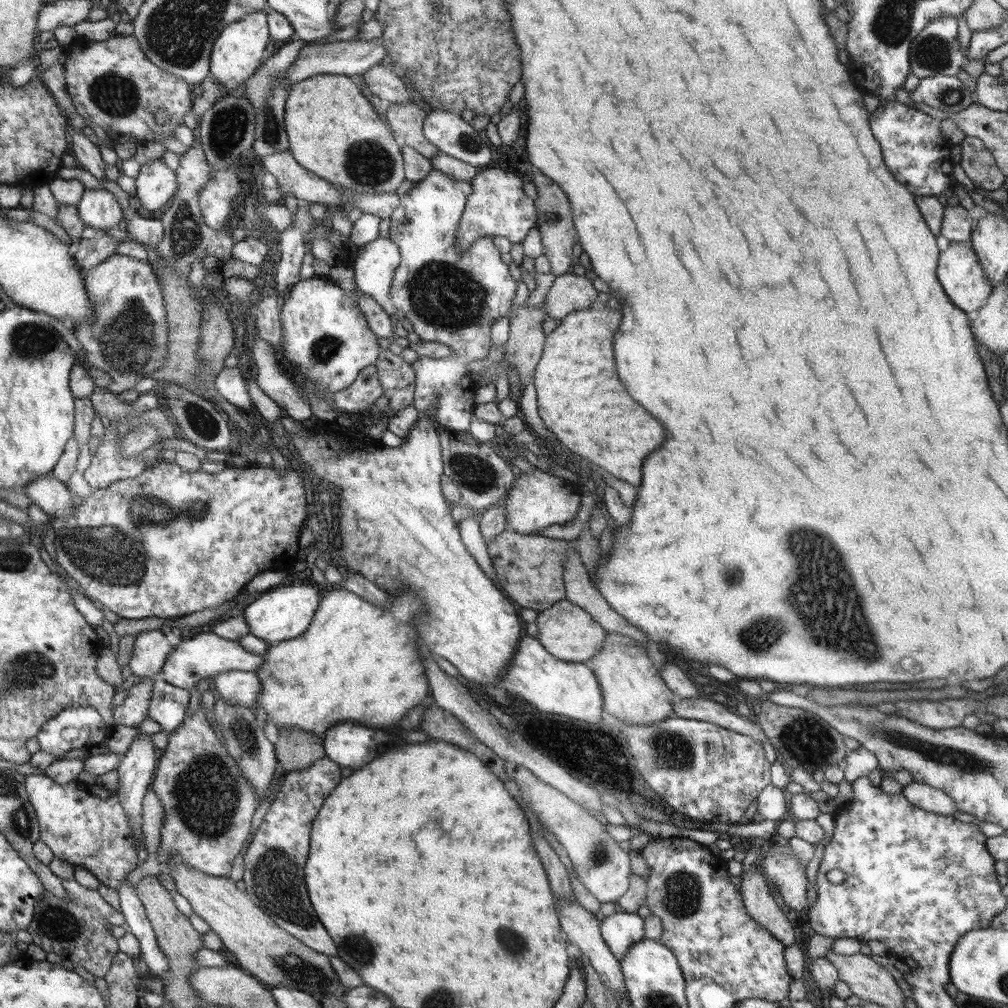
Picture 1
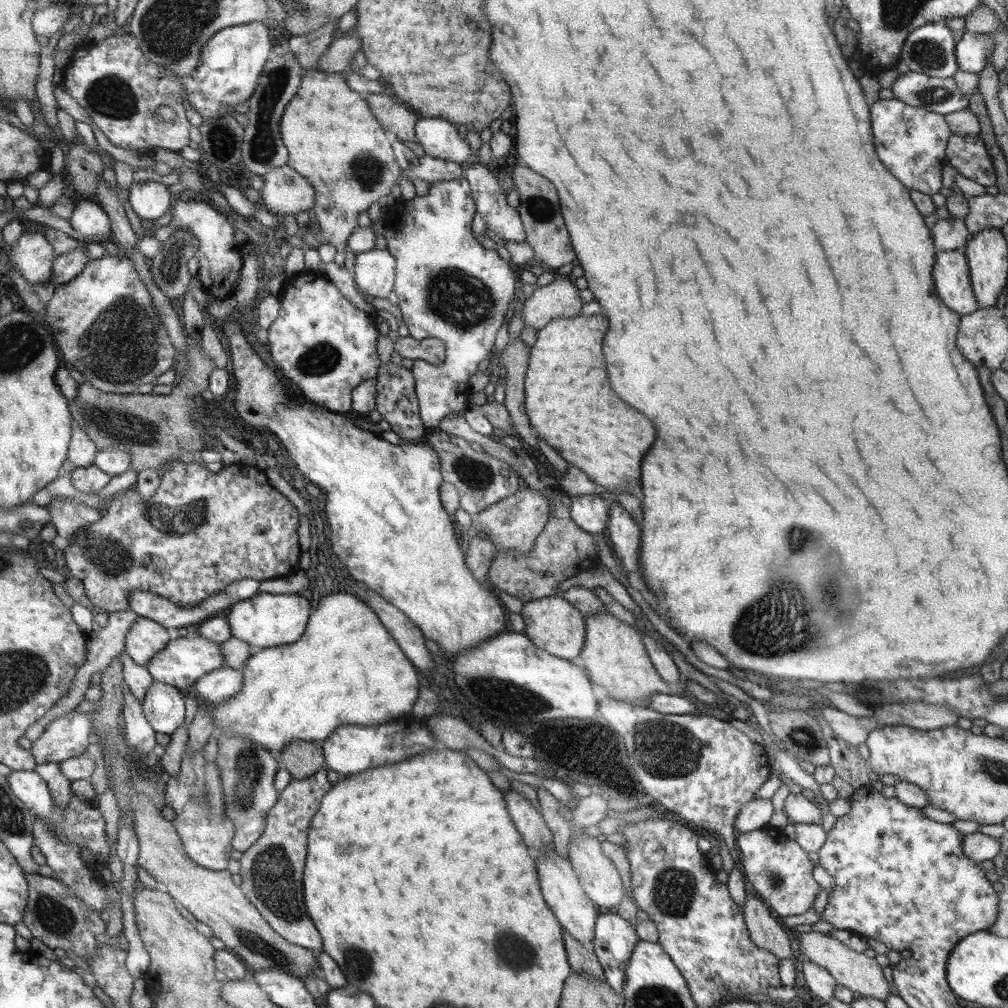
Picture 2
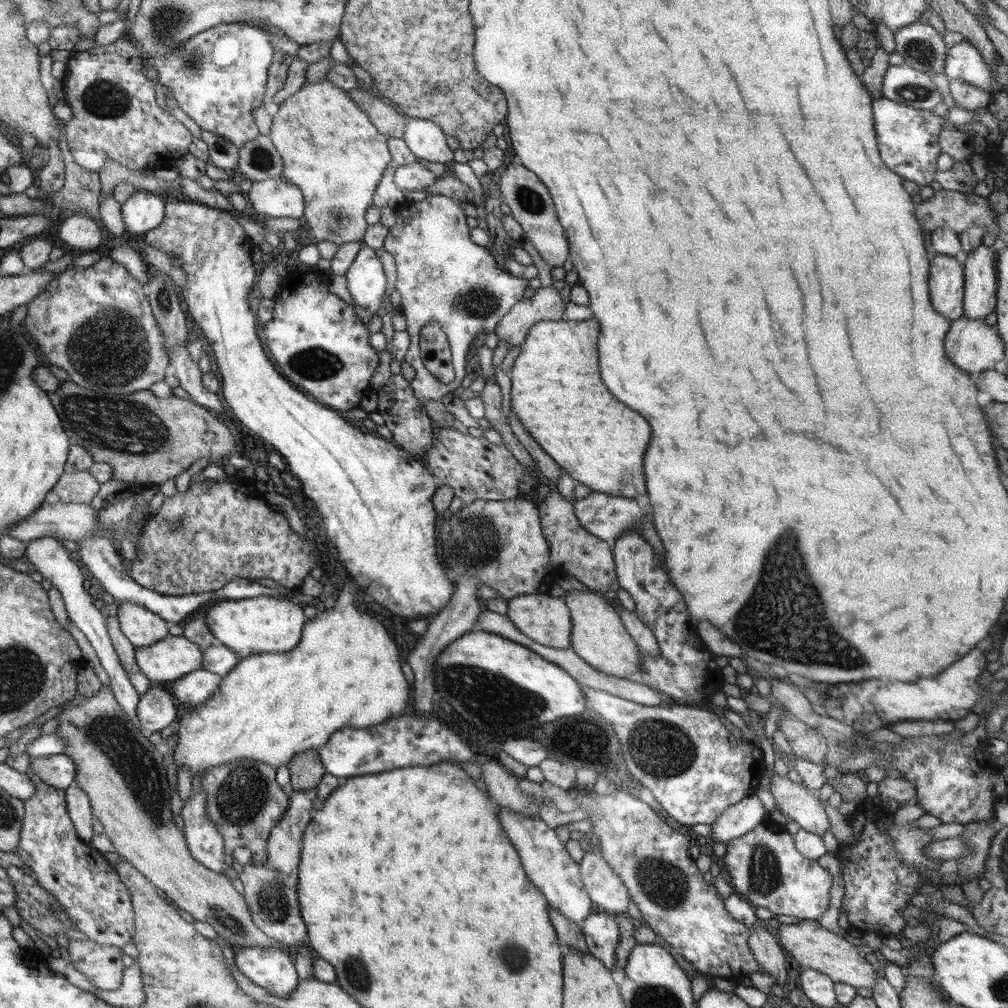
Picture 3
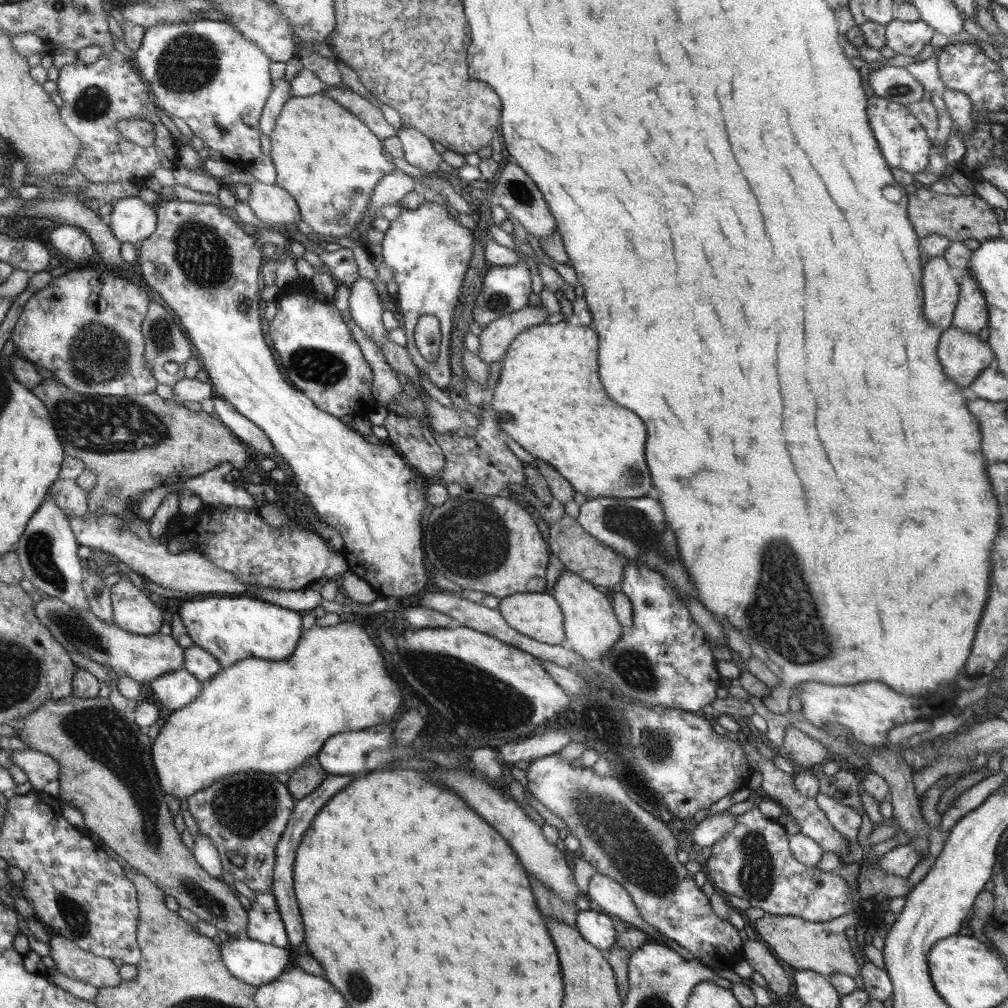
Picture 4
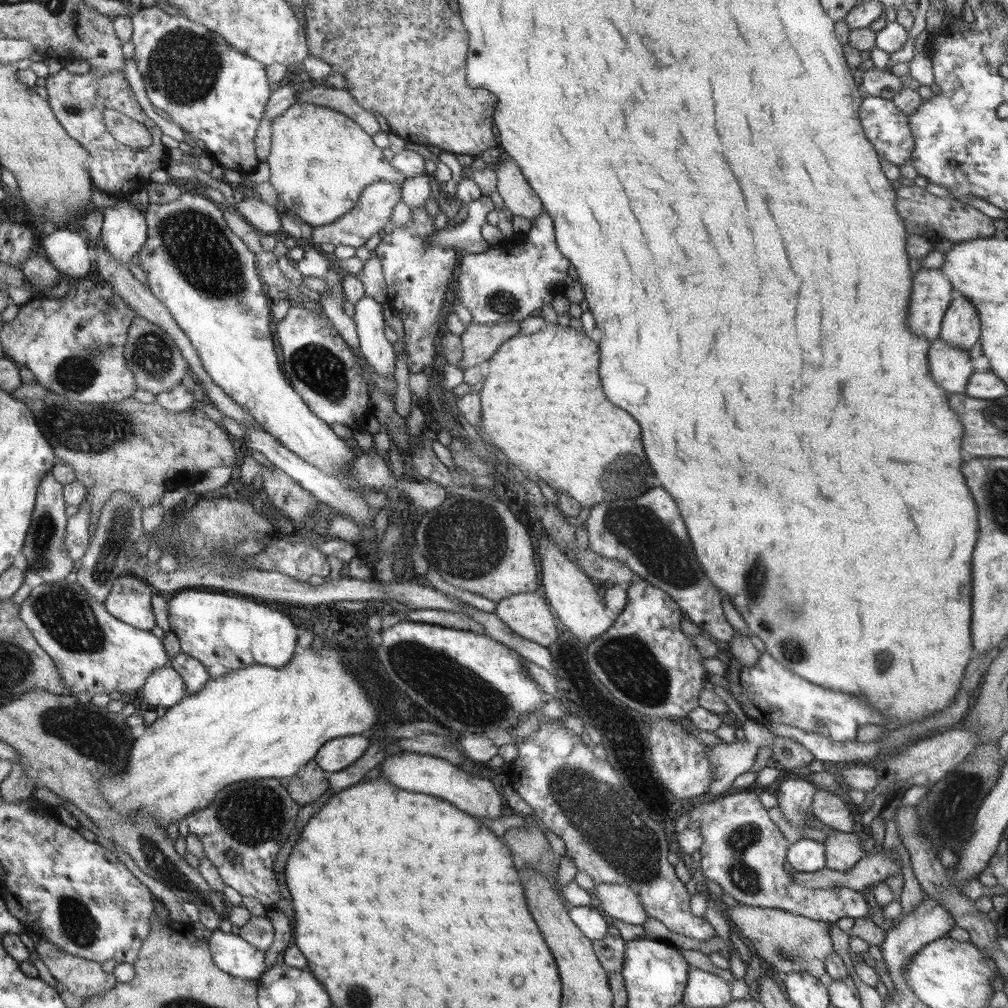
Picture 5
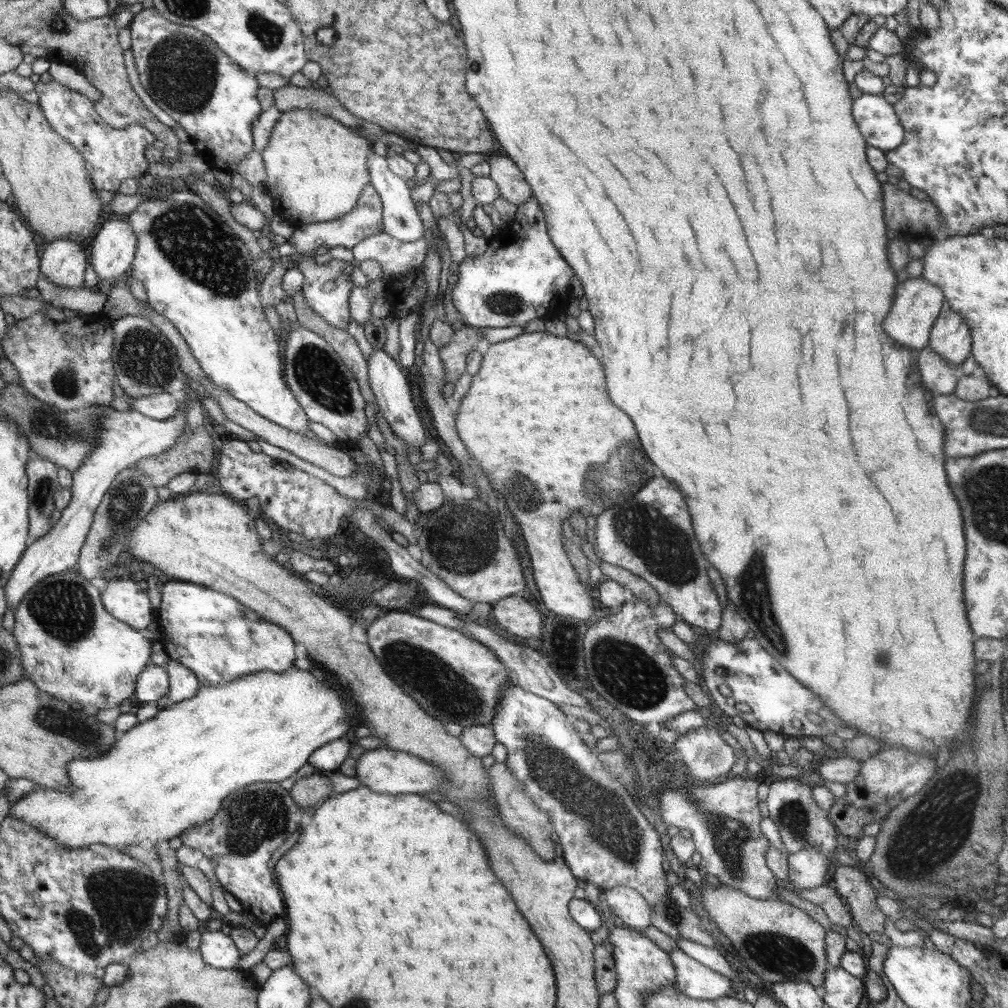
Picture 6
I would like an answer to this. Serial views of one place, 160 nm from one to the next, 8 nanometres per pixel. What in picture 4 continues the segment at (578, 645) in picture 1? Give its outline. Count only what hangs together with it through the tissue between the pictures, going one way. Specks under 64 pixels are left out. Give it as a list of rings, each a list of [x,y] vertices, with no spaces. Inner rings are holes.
[[[520,592],[500,600],[498,612],[517,631],[533,640],[562,645],[562,608],[549,593]]]

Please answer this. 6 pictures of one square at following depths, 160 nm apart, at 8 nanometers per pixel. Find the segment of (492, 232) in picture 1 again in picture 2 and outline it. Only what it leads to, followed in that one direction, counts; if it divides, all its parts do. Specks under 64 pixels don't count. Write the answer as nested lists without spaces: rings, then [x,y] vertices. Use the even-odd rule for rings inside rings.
[[[471,161],[463,168],[463,177],[472,185],[475,209],[480,212],[487,227],[502,239],[524,242],[526,232],[518,209],[508,205],[507,194],[500,189],[494,172]]]

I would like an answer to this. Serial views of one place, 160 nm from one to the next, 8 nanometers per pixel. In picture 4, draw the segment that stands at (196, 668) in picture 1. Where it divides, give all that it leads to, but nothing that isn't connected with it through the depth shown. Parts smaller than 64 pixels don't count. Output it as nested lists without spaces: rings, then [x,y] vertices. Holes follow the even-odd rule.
[[[48,595],[34,607],[38,621],[45,625],[52,637],[57,638],[66,651],[82,653],[86,658],[107,666],[116,674],[118,680],[123,674],[132,677],[136,682],[148,683],[158,676],[181,669],[185,662],[185,650],[176,643],[172,636],[161,633],[152,636],[140,636],[123,629],[116,623],[102,622],[90,612],[78,612],[62,600]]]

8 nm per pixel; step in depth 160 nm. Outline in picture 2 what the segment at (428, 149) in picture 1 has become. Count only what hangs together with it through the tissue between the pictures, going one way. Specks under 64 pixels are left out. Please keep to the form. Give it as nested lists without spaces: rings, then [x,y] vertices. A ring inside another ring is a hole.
[[[385,94],[365,95],[364,99],[372,106],[373,114],[381,122],[391,137],[398,137],[406,142],[417,142],[416,126],[421,115],[404,106],[394,97]]]

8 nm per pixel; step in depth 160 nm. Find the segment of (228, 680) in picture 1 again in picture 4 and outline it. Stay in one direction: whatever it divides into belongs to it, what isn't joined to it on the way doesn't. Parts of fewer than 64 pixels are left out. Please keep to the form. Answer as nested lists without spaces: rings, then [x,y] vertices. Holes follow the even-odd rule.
[[[184,667],[172,673],[158,676],[150,682],[155,702],[163,709],[176,711],[188,706],[202,690],[203,683]]]

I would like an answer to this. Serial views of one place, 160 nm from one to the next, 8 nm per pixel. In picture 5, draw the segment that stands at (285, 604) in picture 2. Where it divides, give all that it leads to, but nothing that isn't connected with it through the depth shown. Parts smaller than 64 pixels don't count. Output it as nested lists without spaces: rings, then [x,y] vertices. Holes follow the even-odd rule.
[[[192,588],[192,590],[182,590],[171,594],[170,596],[166,596],[166,601],[168,603],[168,621],[170,623],[170,630],[173,634],[178,636],[181,653],[199,660],[206,667],[206,670],[212,679],[219,679],[221,676],[229,674],[229,672],[241,670],[241,668],[253,666],[256,663],[264,666],[268,665],[272,668],[272,670],[284,668],[294,657],[294,648],[296,648],[296,626],[294,626],[294,621],[292,621],[292,618],[288,617],[288,615],[282,614],[282,612],[278,612],[278,610],[268,608],[268,606],[265,606],[264,602],[250,600],[250,598],[246,598],[244,596],[234,596],[228,592],[198,588]]]

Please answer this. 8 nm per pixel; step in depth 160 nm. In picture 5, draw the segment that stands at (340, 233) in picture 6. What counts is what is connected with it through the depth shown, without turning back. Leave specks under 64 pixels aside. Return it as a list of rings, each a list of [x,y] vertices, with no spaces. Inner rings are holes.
[[[381,181],[371,184],[361,192],[361,198],[358,199],[352,211],[347,212],[329,225],[314,227],[310,242],[315,246],[326,242],[333,244],[335,247],[344,245],[355,249],[365,246],[372,236],[378,234],[382,229],[389,228],[389,218],[394,210],[394,205],[400,200],[401,188],[396,183]]]

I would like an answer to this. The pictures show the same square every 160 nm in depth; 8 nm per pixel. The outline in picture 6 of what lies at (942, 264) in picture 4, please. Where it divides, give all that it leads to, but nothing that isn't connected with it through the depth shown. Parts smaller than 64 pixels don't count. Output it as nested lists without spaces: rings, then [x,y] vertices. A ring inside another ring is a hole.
[[[921,276],[910,277],[899,282],[895,286],[893,301],[890,310],[882,321],[882,328],[886,334],[902,346],[911,350],[922,350],[929,343],[929,336],[934,321],[940,314],[940,308],[944,304],[944,295],[941,288],[931,282],[927,282]]]

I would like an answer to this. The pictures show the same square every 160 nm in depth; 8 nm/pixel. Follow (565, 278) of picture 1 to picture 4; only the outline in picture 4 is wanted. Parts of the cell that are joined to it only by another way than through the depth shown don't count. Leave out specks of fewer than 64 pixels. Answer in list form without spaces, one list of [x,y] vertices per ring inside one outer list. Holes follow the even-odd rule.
[[[530,305],[521,311],[493,320],[482,328],[479,335],[478,356],[486,364],[501,360],[518,334],[527,328],[545,323],[549,315],[544,305],[536,307]]]

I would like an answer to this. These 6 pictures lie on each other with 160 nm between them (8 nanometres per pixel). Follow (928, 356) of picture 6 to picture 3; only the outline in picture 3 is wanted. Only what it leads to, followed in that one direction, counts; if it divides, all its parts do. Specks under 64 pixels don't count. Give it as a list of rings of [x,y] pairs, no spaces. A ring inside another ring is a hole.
[[[963,316],[951,321],[950,330],[944,337],[943,345],[949,360],[968,374],[994,370],[996,362],[1005,358],[1004,343],[998,329],[995,326],[990,327],[984,318],[970,320]]]

